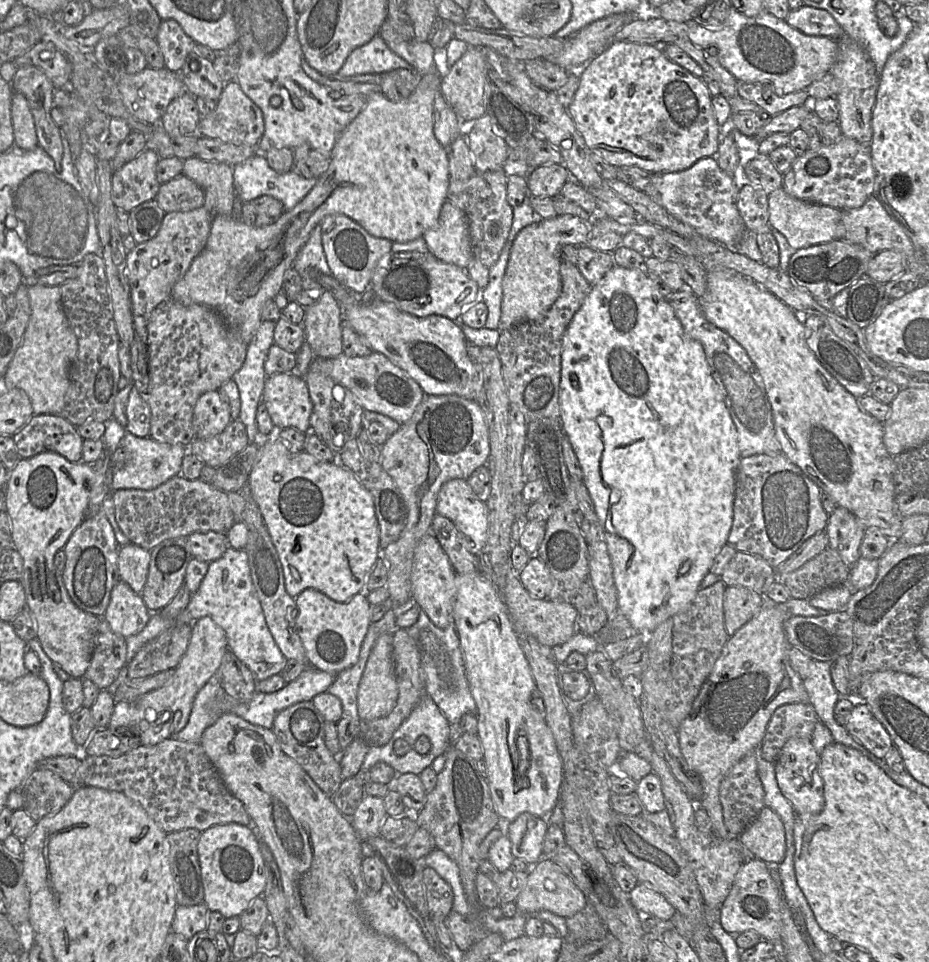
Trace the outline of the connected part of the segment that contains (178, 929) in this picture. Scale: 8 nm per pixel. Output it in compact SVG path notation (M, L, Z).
M206 904L192 906L177 905L171 925L171 932L190 939L195 933L207 928L208 912Z

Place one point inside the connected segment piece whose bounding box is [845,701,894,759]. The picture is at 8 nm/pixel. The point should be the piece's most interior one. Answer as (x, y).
(862, 725)

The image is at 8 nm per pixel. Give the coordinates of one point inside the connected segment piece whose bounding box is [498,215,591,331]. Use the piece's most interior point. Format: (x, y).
(532, 283)

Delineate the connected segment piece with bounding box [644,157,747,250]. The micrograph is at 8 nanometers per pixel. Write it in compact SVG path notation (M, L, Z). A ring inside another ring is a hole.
M715 157L700 159L689 169L680 172L652 174L651 183L644 192L657 204L678 220L691 226L703 238L717 242L730 250L736 249L736 246L738 246L744 236L744 231L747 230L736 204L740 184L733 176L727 174L719 167Z

